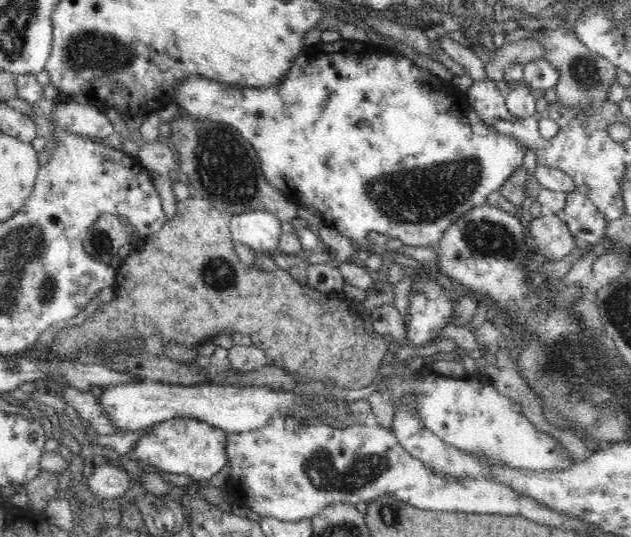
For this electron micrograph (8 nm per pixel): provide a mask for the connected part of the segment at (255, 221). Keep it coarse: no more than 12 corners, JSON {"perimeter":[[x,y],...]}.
{"perimeter":[[267,211],[230,217],[232,240],[278,251],[281,223]]}

